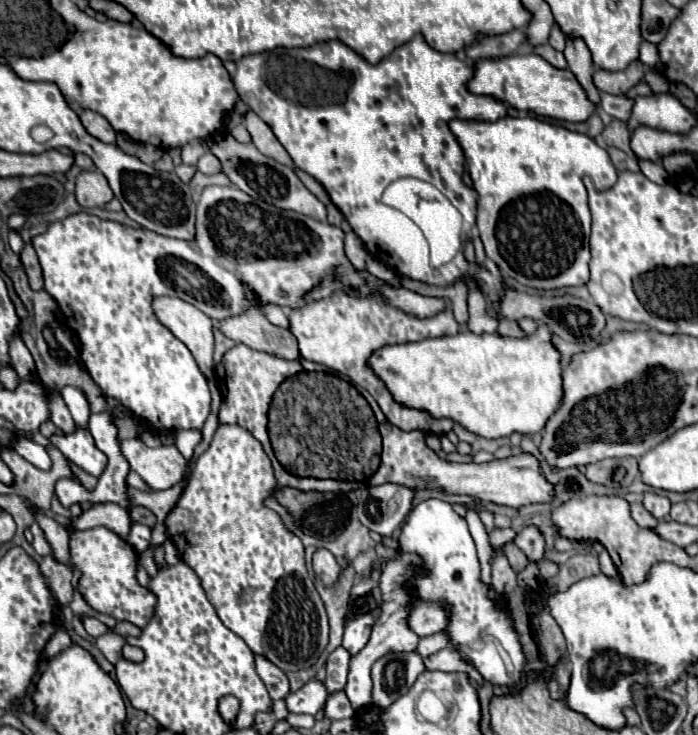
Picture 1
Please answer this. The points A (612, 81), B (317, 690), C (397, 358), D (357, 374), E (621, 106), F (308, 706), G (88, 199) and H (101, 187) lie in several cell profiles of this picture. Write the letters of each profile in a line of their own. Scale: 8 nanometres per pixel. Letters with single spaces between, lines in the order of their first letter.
A
B F
C
D
E
G H

